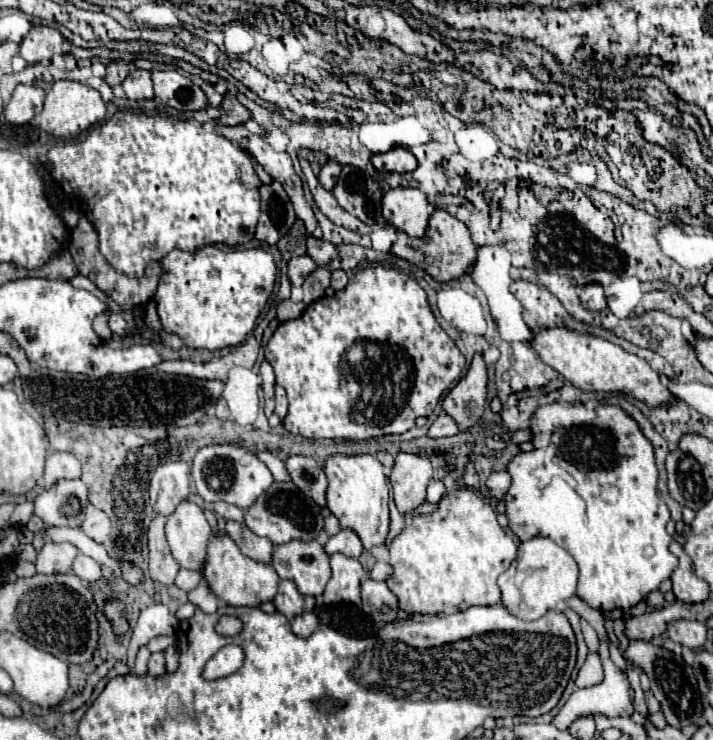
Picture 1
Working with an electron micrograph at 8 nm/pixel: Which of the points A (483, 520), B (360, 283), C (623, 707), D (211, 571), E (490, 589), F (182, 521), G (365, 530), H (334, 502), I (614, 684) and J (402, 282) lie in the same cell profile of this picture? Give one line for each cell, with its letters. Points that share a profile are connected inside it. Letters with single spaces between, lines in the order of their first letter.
A E
B J
C I
D
F
G H

